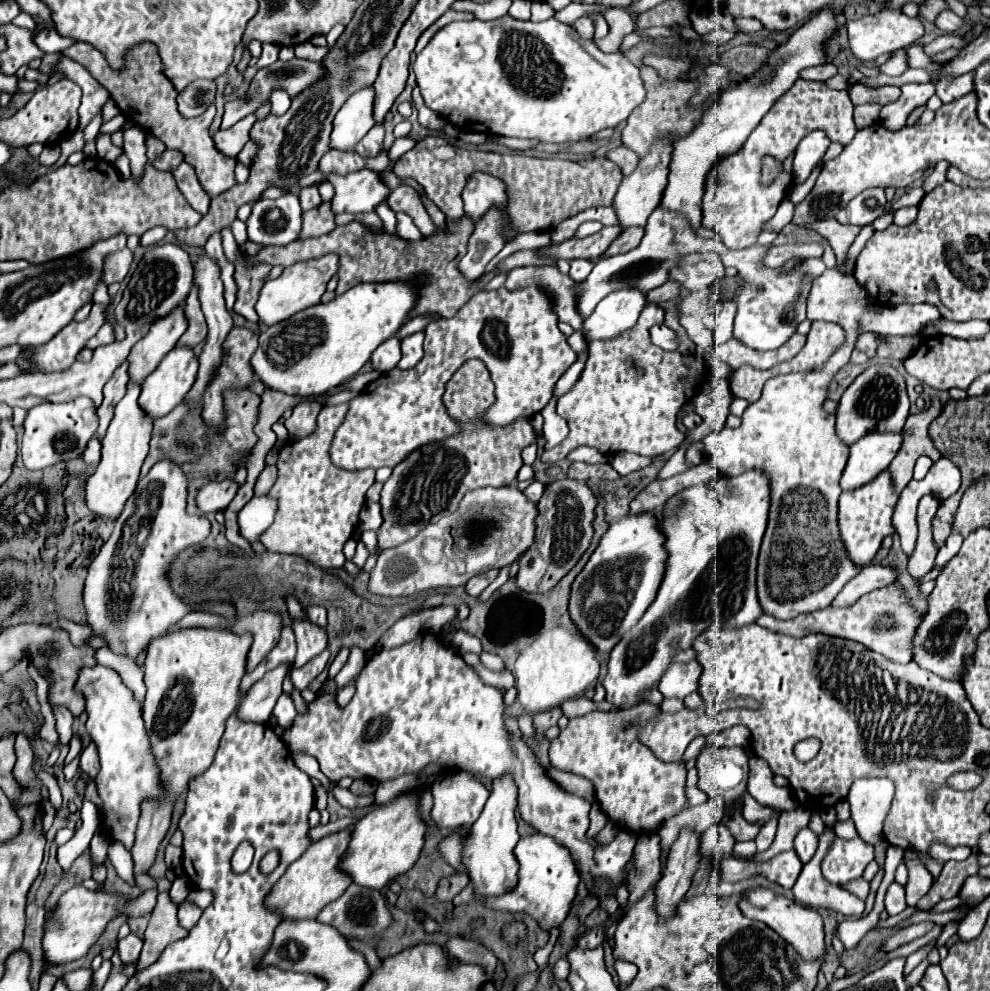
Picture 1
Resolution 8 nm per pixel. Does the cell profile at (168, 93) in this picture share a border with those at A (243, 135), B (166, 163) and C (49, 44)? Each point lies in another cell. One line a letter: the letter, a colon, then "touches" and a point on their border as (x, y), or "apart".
A: touches (220, 151)
B: touches (178, 150)
C: touches (68, 47)

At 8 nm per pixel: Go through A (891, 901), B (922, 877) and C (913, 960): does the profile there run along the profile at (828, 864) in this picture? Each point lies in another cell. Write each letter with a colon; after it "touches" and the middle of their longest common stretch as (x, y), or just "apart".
A: apart
B: apart
C: apart

